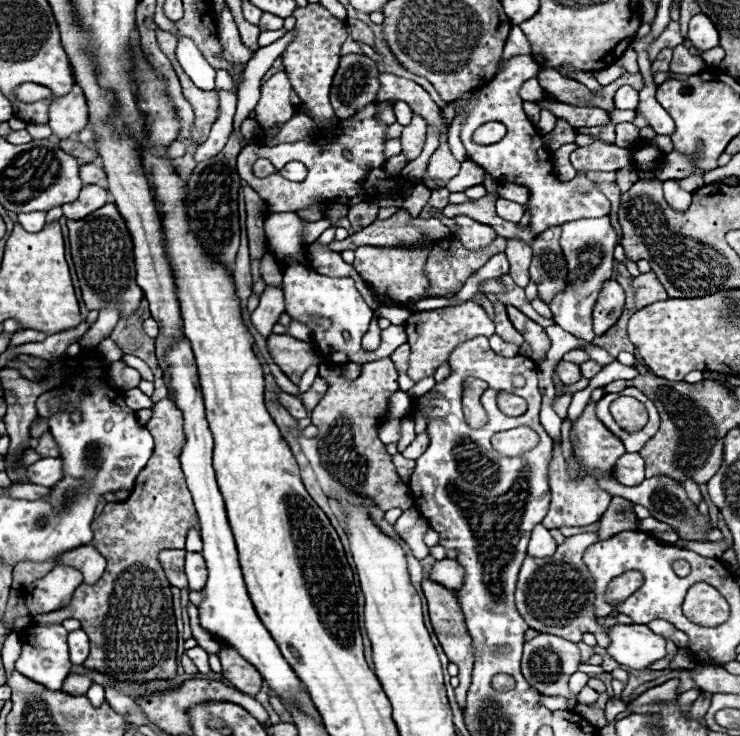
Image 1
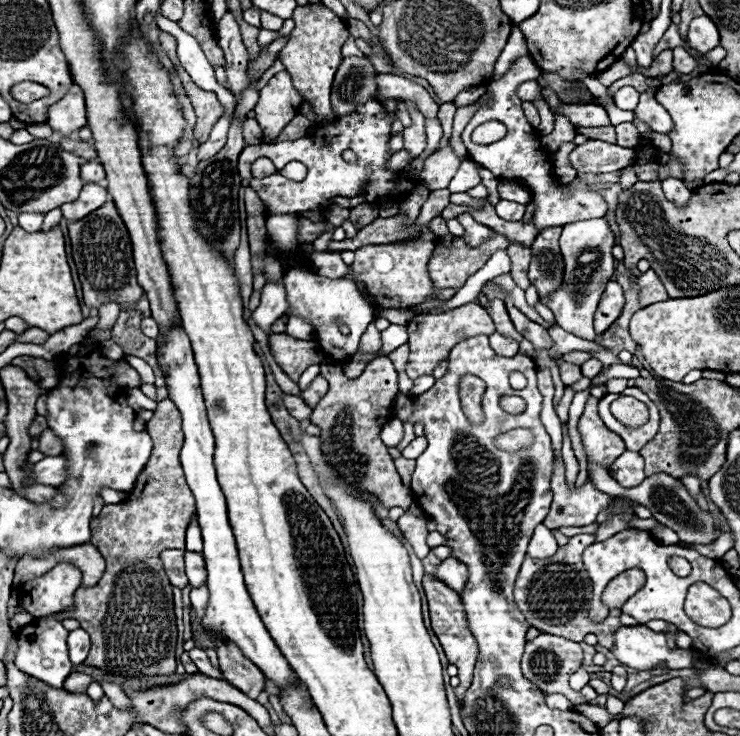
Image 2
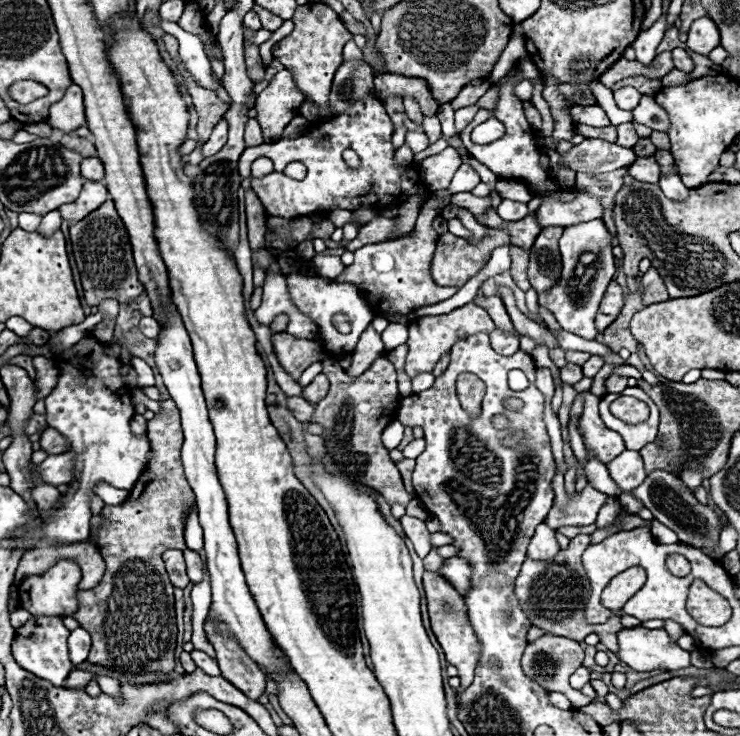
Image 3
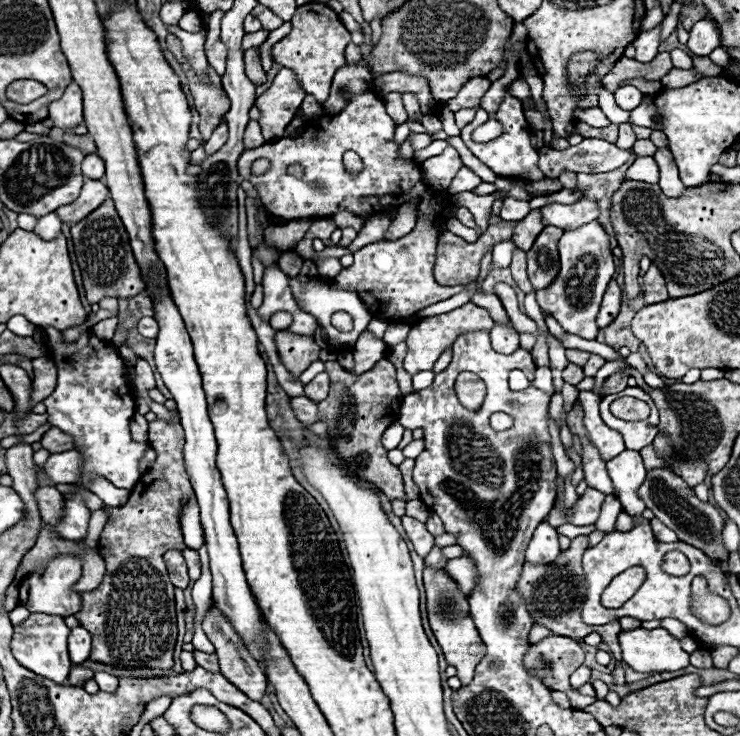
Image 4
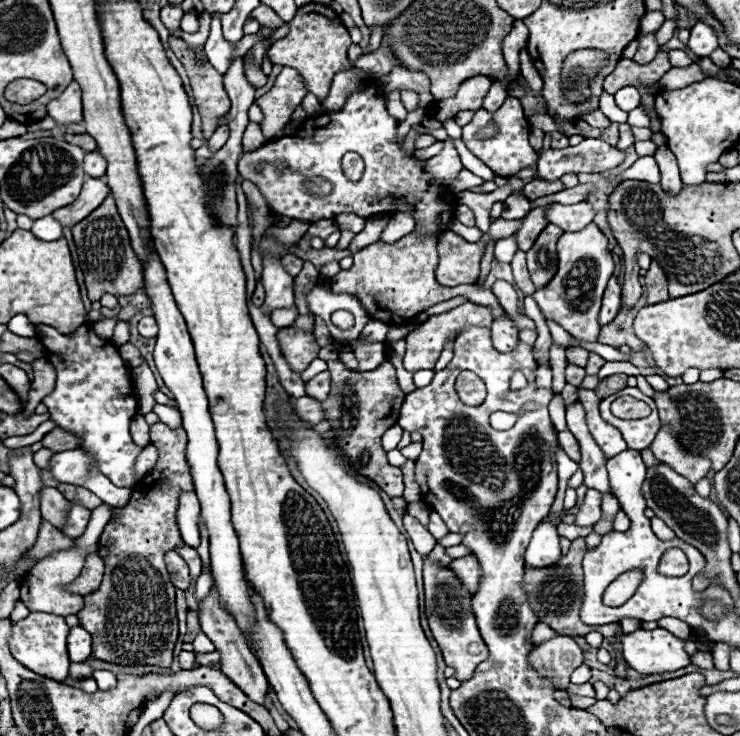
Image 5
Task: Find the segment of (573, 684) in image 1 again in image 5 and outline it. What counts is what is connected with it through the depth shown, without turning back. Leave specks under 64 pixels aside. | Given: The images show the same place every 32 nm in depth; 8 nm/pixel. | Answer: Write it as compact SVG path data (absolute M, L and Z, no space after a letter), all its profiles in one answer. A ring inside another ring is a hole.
M582 664L580 668L576 668L574 672L572 672L572 676L570 676L570 682L572 684L584 684L584 682L588 682L590 680L590 668L586 666L586 664Z

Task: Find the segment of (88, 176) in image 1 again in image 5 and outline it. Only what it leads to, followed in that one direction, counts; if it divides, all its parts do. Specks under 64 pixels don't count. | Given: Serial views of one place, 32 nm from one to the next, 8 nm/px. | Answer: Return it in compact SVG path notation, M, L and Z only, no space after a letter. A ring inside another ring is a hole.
M88 152L84 158L84 172L92 178L100 178L106 172L106 160L100 156L100 152Z

